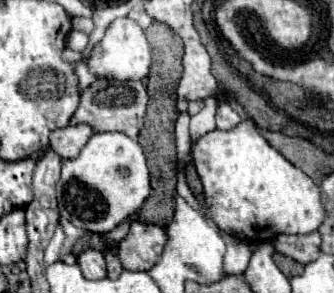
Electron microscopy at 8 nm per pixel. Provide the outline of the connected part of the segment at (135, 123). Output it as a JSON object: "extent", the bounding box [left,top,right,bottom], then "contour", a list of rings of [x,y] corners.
{"extent":[72,79,146,139],"contour":[[[96,79],[88,89],[80,95],[80,105],[76,113],[72,115],[72,125],[76,123],[88,123],[96,131],[120,131],[132,139],[138,137],[142,125],[144,125],[144,113],[146,113],[146,87],[142,81],[118,81],[118,79]]]}

